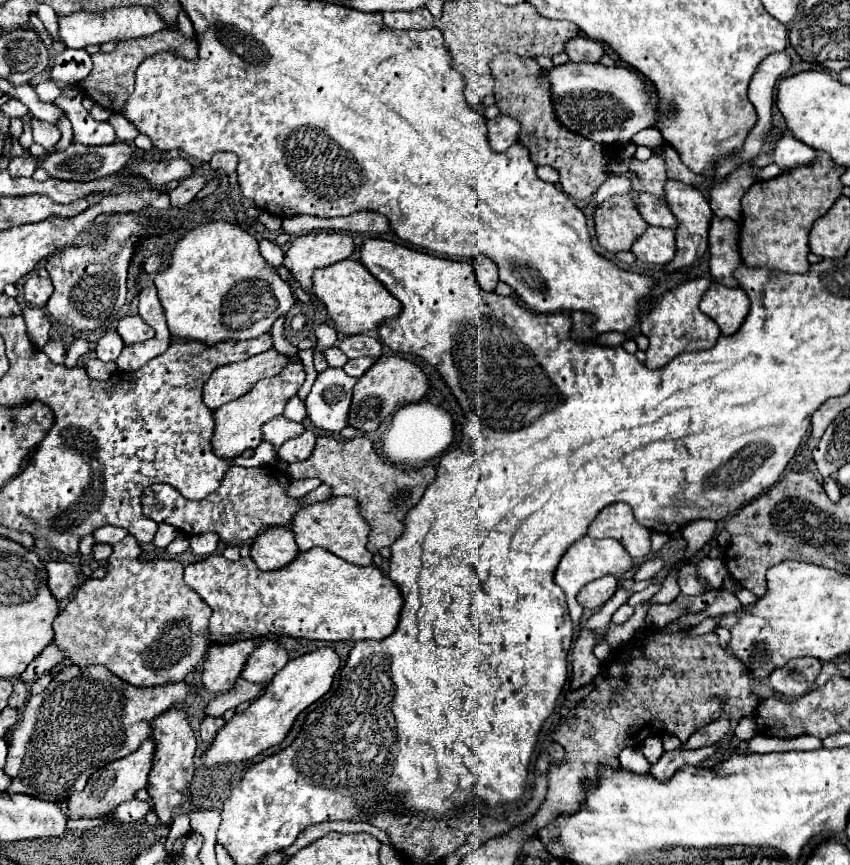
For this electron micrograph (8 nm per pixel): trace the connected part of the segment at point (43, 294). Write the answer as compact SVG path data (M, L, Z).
M30 276L24 284L24 298L26 302L38 306L38 308L44 308L44 304L48 302L48 298L52 296L54 292L54 286L52 286L52 280L50 278L40 278L40 276Z

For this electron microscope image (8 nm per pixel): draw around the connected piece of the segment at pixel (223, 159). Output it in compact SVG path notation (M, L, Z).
M216 152L216 154L212 156L212 160L210 160L210 168L212 168L212 170L222 168L222 170L226 170L228 174L232 174L232 172L236 170L236 162L238 162L238 158L236 158L234 154L230 154L230 152Z

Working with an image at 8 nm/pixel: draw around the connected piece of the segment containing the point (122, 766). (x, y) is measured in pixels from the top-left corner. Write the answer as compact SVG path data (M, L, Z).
M148 738L144 744L140 744L140 748L136 752L132 752L132 754L128 754L116 762L110 762L108 766L104 766L96 774L92 774L86 788L78 794L72 794L72 798L68 800L70 818L72 820L102 818L102 816L110 814L114 808L118 808L118 804L132 800L140 788L146 788L148 774L152 768L152 754L154 754L154 742Z

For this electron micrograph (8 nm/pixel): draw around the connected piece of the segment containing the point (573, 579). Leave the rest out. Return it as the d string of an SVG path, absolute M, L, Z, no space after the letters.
M590 536L580 538L578 542L574 542L566 554L562 556L558 568L556 568L556 584L564 590L566 594L566 604L568 604L569 614L572 620L573 628L580 624L583 613L583 607L576 600L576 594L582 590L582 586L586 586L588 582L602 578L602 576L616 576L618 580L634 566L632 556L628 556L628 552L624 550L624 546L612 538L602 538L602 540L594 540Z

